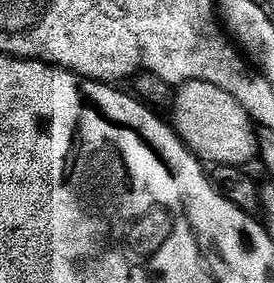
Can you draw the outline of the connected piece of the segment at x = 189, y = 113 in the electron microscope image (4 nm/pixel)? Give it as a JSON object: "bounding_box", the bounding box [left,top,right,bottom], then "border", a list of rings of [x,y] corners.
{"bounding_box":[171,81,258,167],"border":[[[188,81],[176,93],[177,102],[173,105],[171,121],[177,130],[177,136],[185,142],[185,146],[198,161],[209,167],[249,167],[252,161],[258,160],[258,126],[249,118],[243,103],[239,103],[235,95],[223,91],[223,87],[215,87],[215,83],[202,81]]]}

